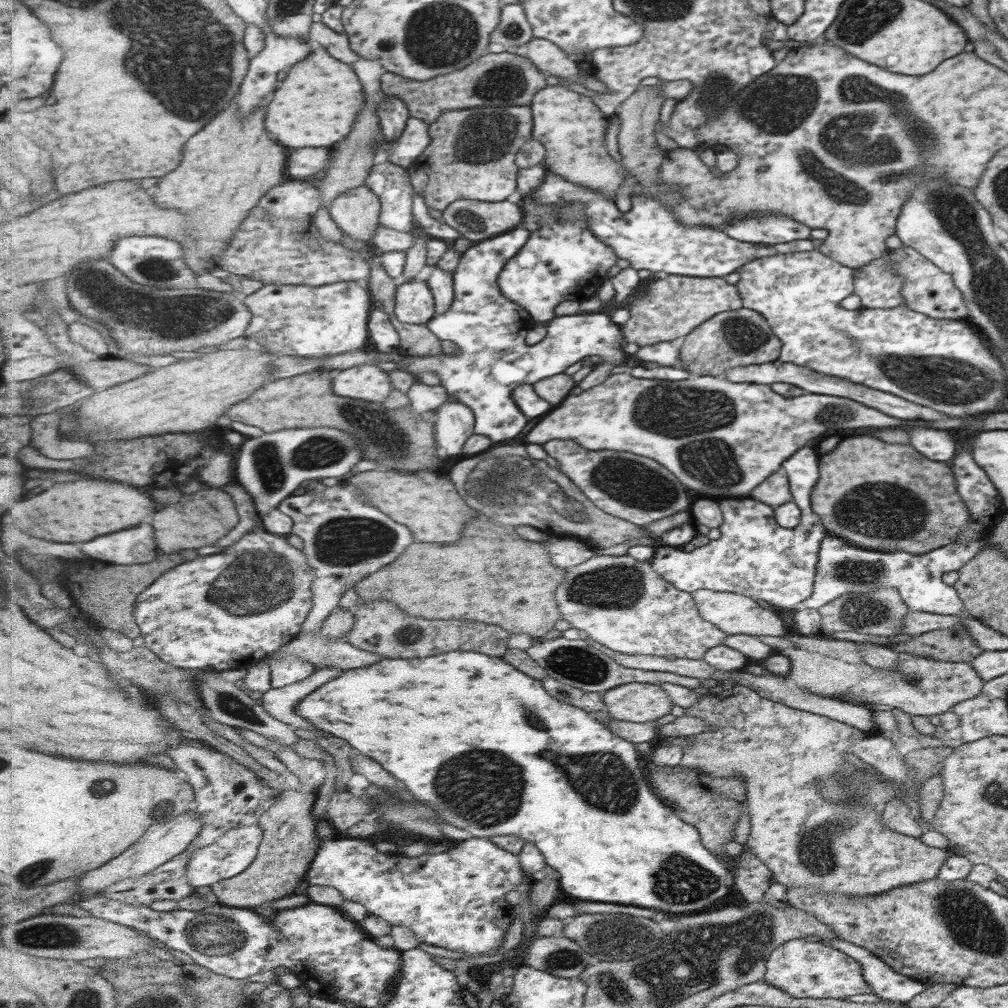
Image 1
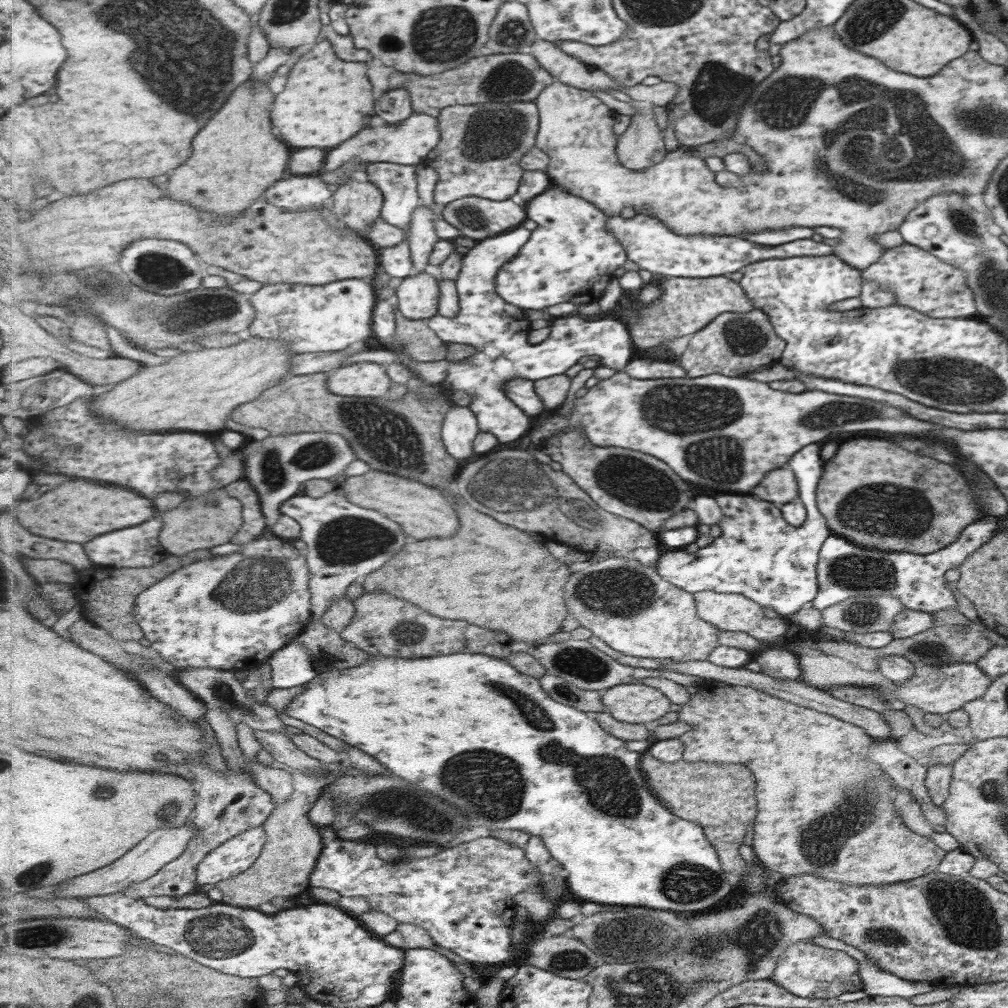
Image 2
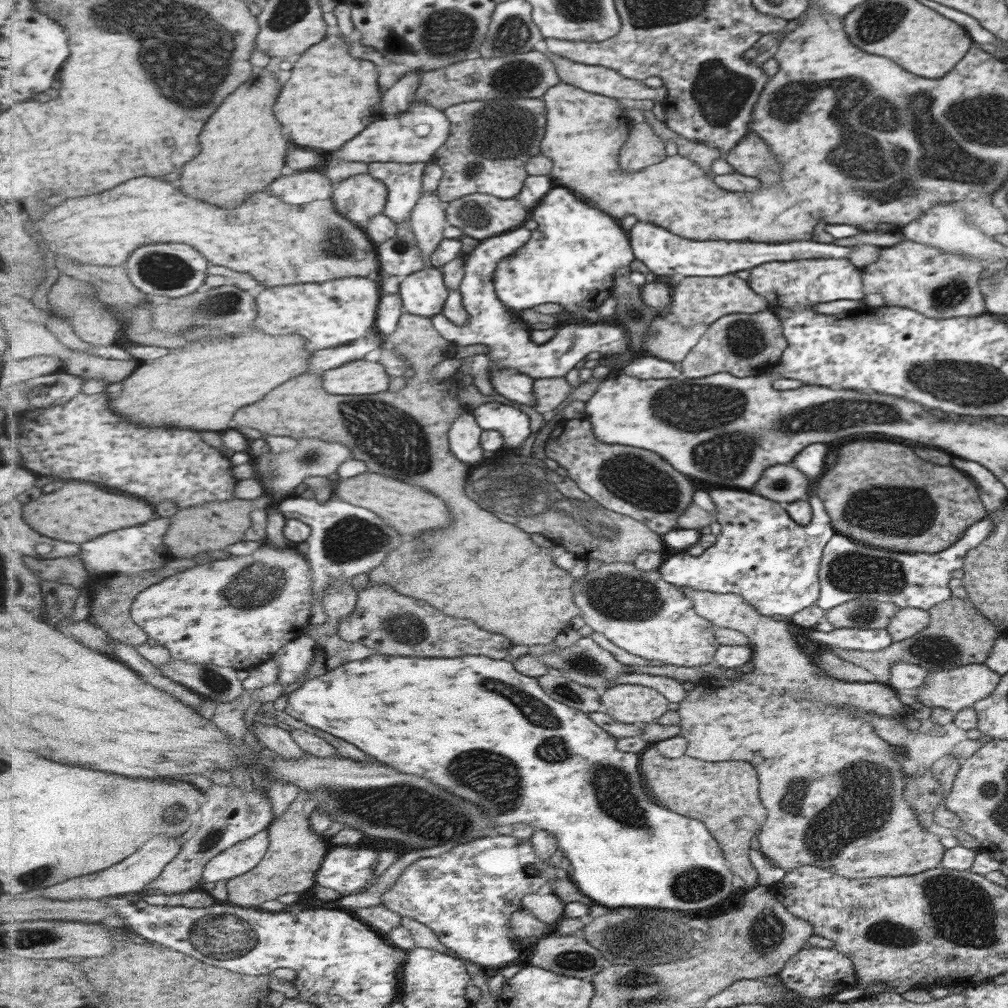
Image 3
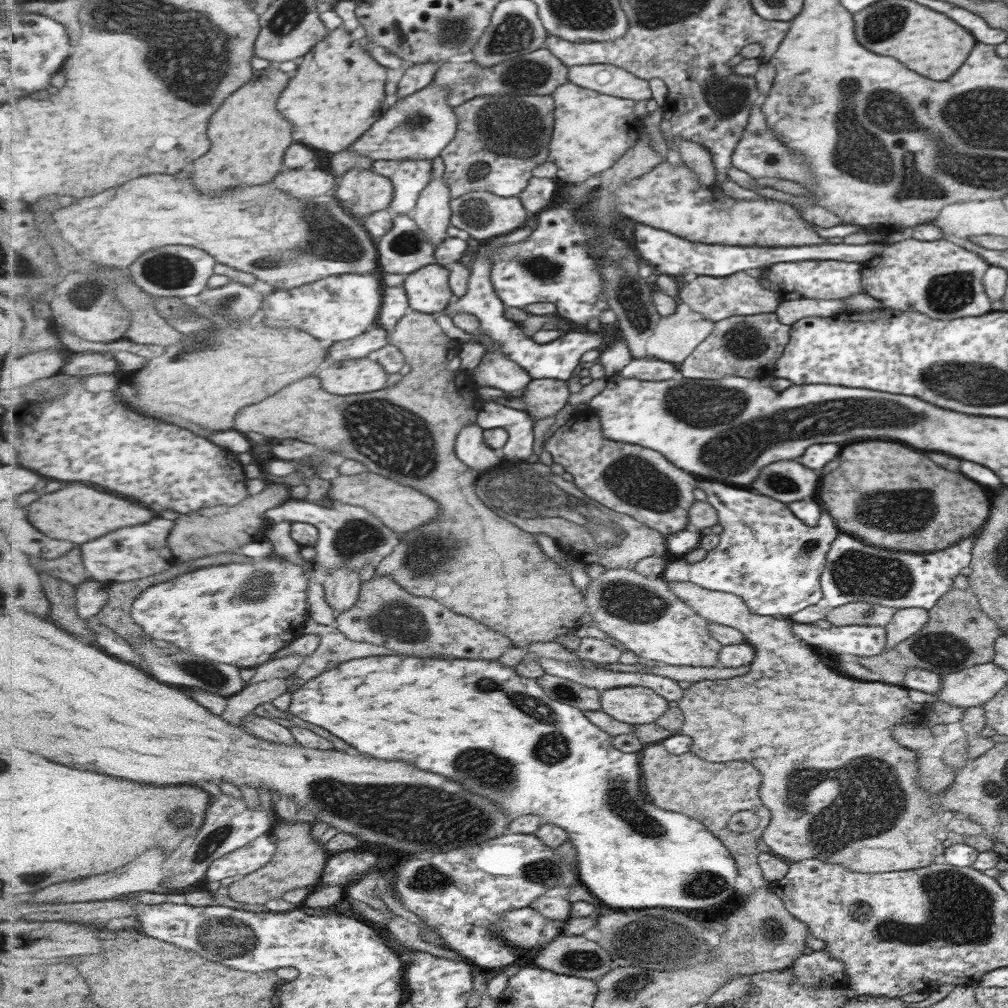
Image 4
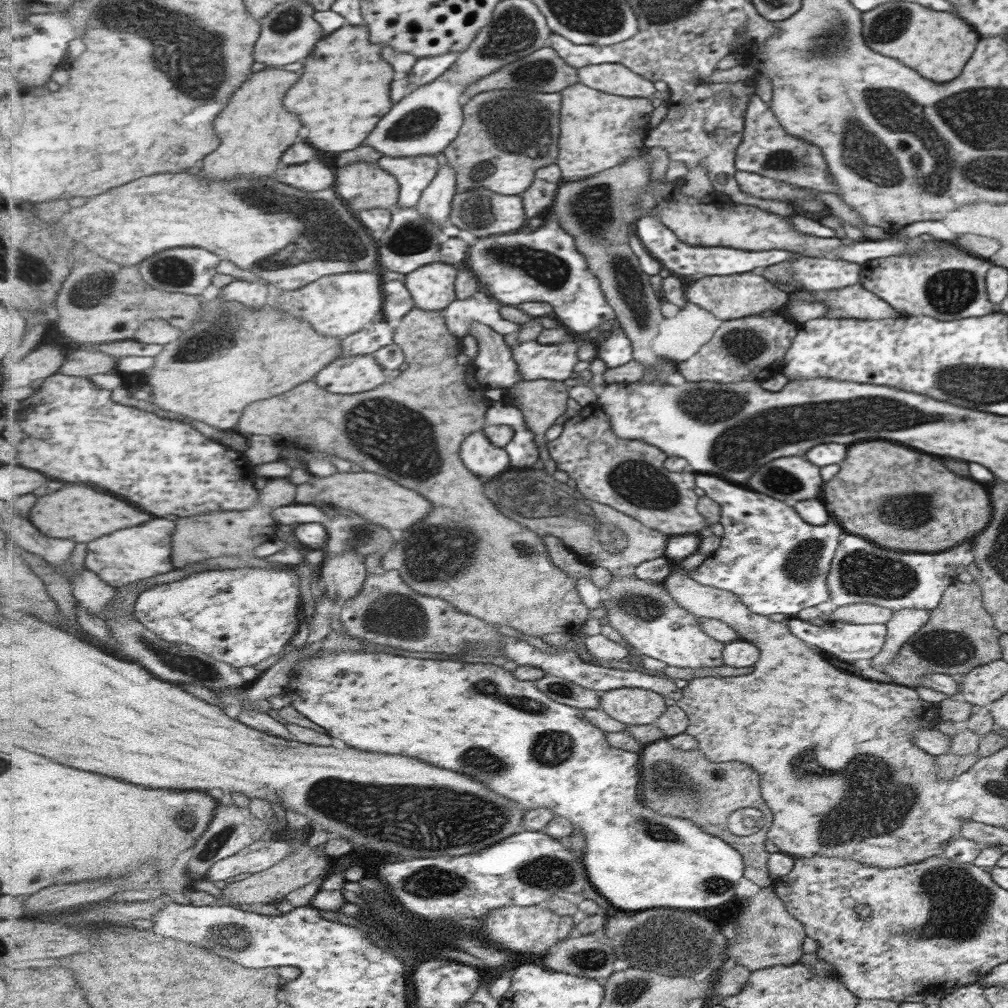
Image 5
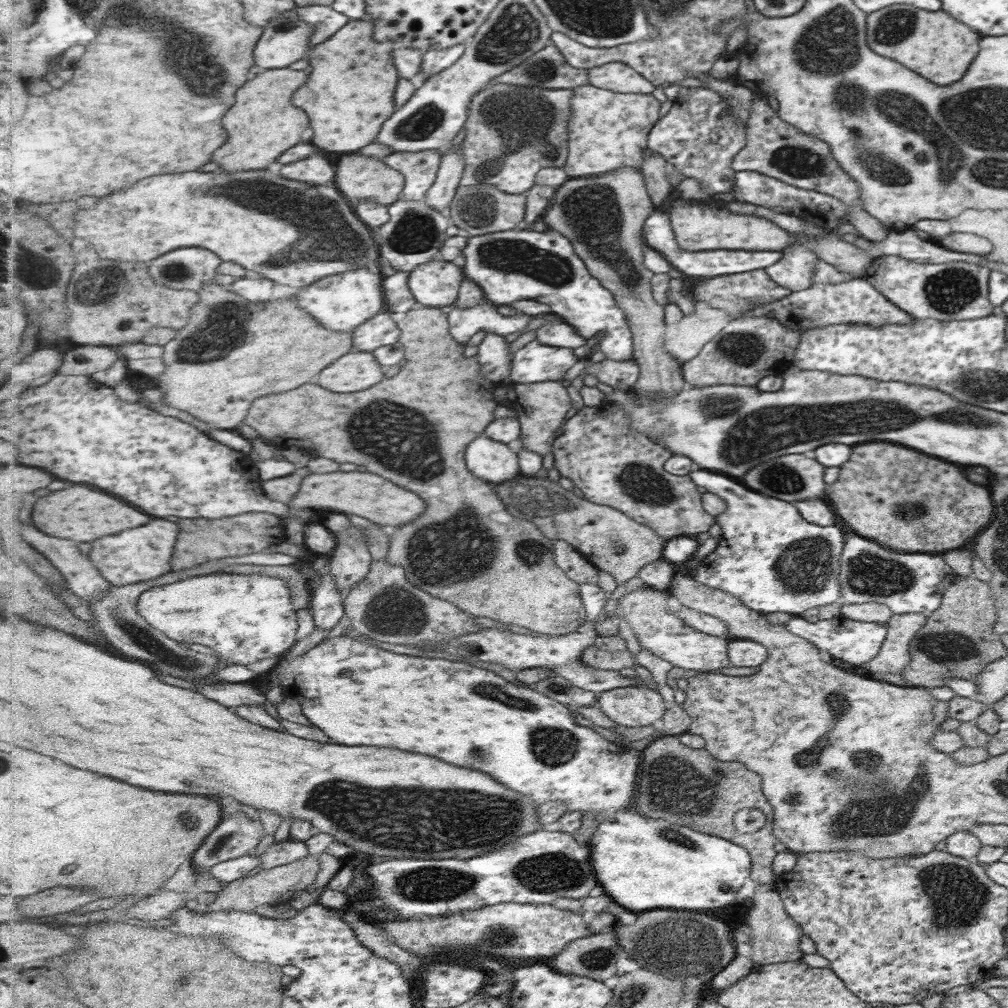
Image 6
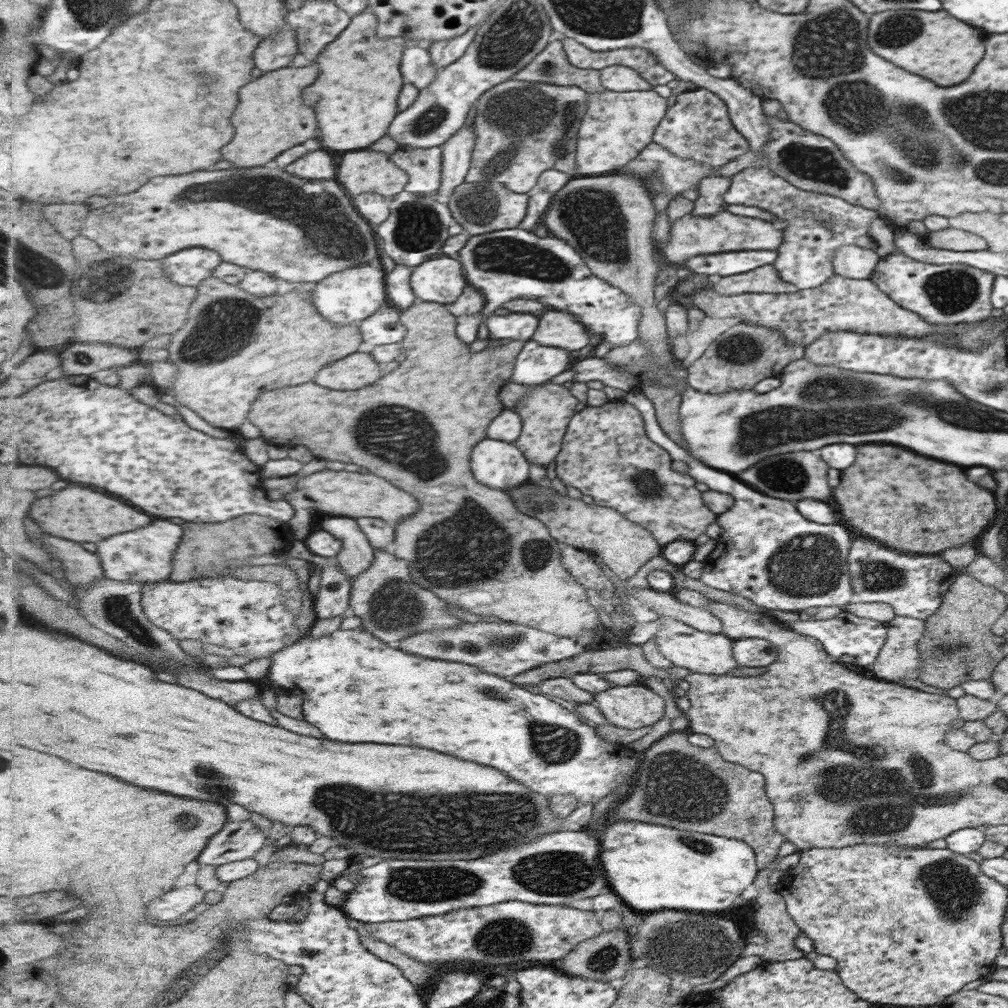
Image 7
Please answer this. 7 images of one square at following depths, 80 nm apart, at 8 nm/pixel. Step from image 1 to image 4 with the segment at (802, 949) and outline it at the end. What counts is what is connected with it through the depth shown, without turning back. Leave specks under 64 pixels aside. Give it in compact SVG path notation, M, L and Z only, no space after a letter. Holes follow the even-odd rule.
M823 949L813 950L811 953L798 956L791 964L791 978L799 986L806 986L807 988L842 988L849 986L847 975L845 975L845 967L843 962L829 956Z

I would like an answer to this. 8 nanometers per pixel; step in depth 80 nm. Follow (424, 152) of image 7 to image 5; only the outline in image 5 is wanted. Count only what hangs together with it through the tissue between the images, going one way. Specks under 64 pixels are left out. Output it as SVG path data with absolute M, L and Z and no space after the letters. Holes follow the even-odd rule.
M382 156L377 164L383 170L394 174L402 184L397 206L415 207L422 200L422 194L438 176L441 168L437 156L415 156L391 158Z

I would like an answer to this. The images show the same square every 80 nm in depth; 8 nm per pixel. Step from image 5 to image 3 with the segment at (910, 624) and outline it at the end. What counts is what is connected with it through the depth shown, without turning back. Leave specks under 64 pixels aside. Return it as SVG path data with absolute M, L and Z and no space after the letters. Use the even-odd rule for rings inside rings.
M900 608L886 625L890 641L899 642L923 631L929 623L928 612L921 609Z

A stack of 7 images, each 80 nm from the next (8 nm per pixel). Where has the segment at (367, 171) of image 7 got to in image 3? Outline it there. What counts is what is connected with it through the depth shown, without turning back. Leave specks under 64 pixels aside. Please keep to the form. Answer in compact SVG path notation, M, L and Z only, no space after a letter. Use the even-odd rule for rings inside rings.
M367 172L343 179L331 198L344 217L365 226L370 218L384 212L389 196L388 186Z

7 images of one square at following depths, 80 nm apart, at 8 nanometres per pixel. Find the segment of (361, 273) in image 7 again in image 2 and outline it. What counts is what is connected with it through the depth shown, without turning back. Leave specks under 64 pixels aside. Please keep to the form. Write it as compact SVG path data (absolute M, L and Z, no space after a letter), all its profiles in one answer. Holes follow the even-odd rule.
M350 278L326 285L279 283L264 285L250 301L256 310L249 336L289 341L295 354L335 353L373 334L377 294L366 279Z

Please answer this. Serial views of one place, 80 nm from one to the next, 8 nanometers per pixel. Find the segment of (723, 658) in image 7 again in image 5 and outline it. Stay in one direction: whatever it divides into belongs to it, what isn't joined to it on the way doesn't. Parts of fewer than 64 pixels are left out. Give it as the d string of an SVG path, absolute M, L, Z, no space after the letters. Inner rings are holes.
M635 574L630 577L611 577L608 587L603 588L605 599L602 606L607 609L607 614L602 622L617 630L621 637L627 640L638 653L663 661L669 667L713 668L713 666L723 665L724 642L703 633L699 629L699 620L696 620L690 611L678 606L662 583L643 580L637 578Z

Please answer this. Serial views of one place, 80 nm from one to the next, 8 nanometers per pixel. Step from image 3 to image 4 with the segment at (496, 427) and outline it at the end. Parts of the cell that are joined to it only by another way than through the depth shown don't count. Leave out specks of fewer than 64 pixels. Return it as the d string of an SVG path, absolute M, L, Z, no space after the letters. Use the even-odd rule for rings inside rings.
M485 404L479 412L479 426L504 428L509 434L508 443L500 450L505 460L521 462L529 460L535 450L535 426L526 410L510 409L501 404Z

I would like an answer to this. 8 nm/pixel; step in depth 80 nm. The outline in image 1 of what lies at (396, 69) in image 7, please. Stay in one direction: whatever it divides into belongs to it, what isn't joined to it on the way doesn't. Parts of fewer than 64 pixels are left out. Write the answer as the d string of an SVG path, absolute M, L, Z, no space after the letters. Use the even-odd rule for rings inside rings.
M315 46L307 58L289 70L291 74L277 90L267 108L267 130L271 128L283 146L293 148L333 146L347 138L365 104L363 84L349 65L335 58L325 47Z

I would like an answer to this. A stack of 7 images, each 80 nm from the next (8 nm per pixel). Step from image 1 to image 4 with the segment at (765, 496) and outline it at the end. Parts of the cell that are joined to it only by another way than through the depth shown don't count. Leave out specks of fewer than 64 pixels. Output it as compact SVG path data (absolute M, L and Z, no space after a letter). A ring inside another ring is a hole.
M795 460L773 462L759 470L759 478L751 481L751 488L758 494L791 504L795 500L809 498L817 488L817 476L813 470L801 466Z

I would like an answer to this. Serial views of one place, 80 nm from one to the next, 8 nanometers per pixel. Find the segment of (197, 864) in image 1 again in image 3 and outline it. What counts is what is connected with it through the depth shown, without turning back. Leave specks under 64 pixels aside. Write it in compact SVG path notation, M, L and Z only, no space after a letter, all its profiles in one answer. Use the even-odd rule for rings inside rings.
M265 829L213 857L203 873L203 882L219 882L247 874L259 866L270 850L270 832Z

